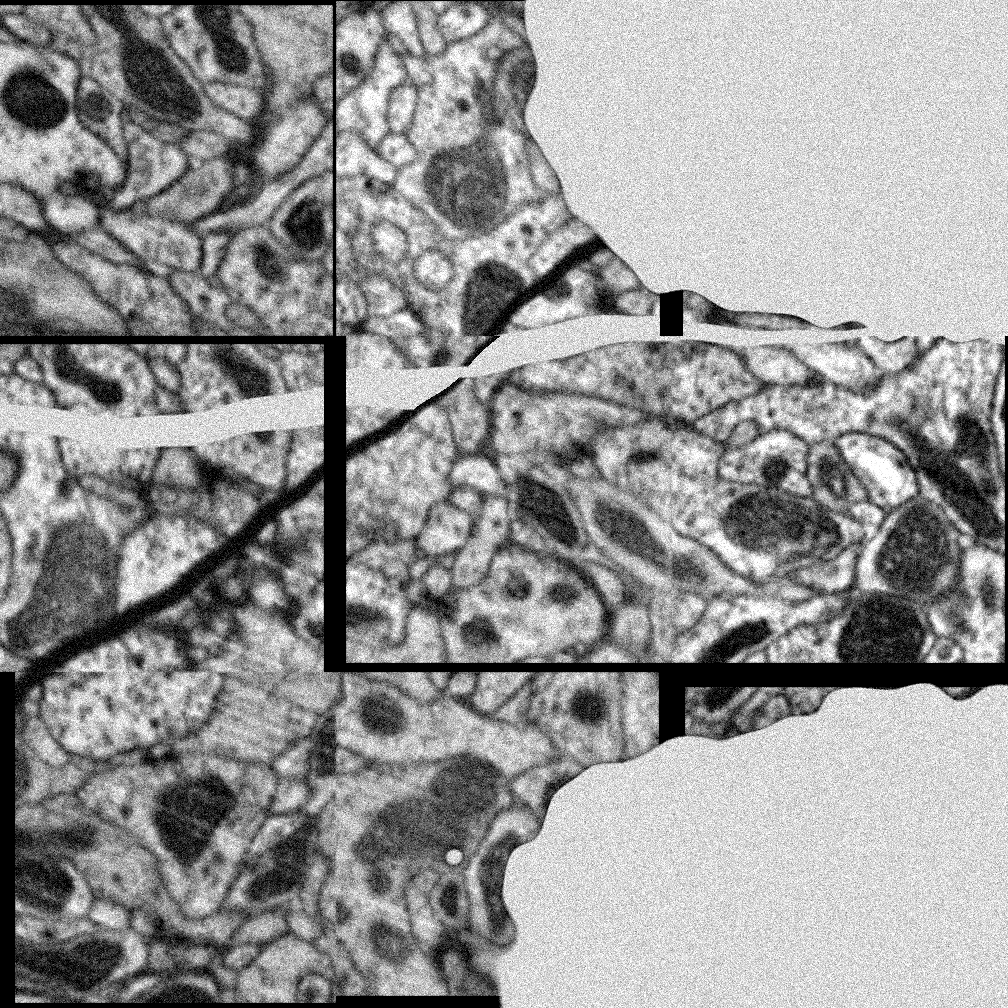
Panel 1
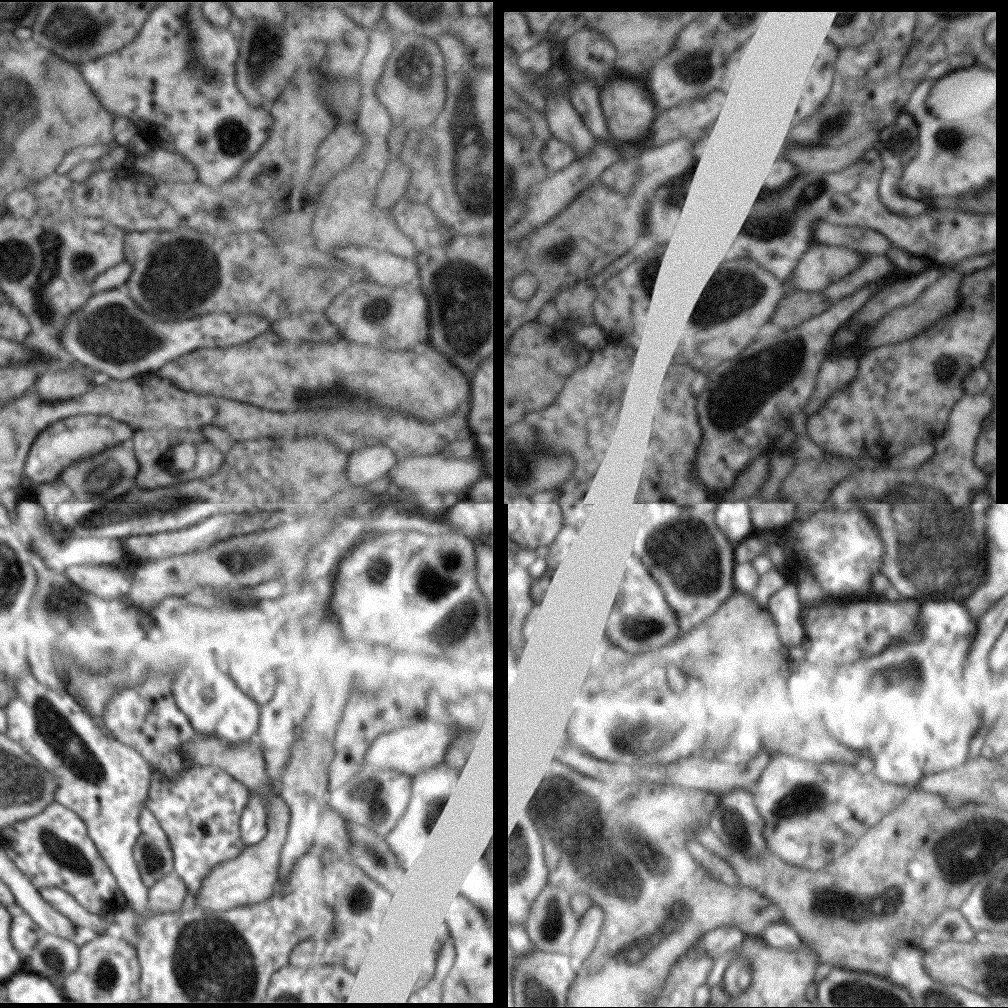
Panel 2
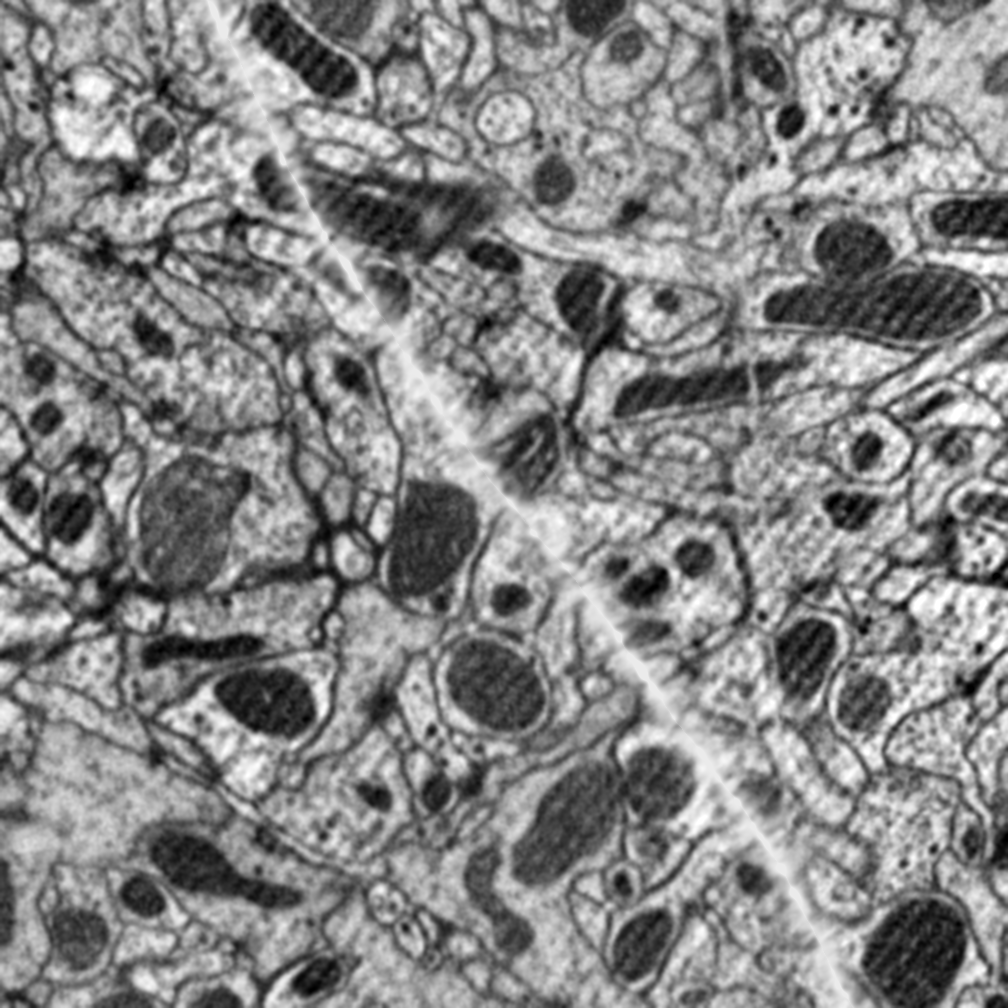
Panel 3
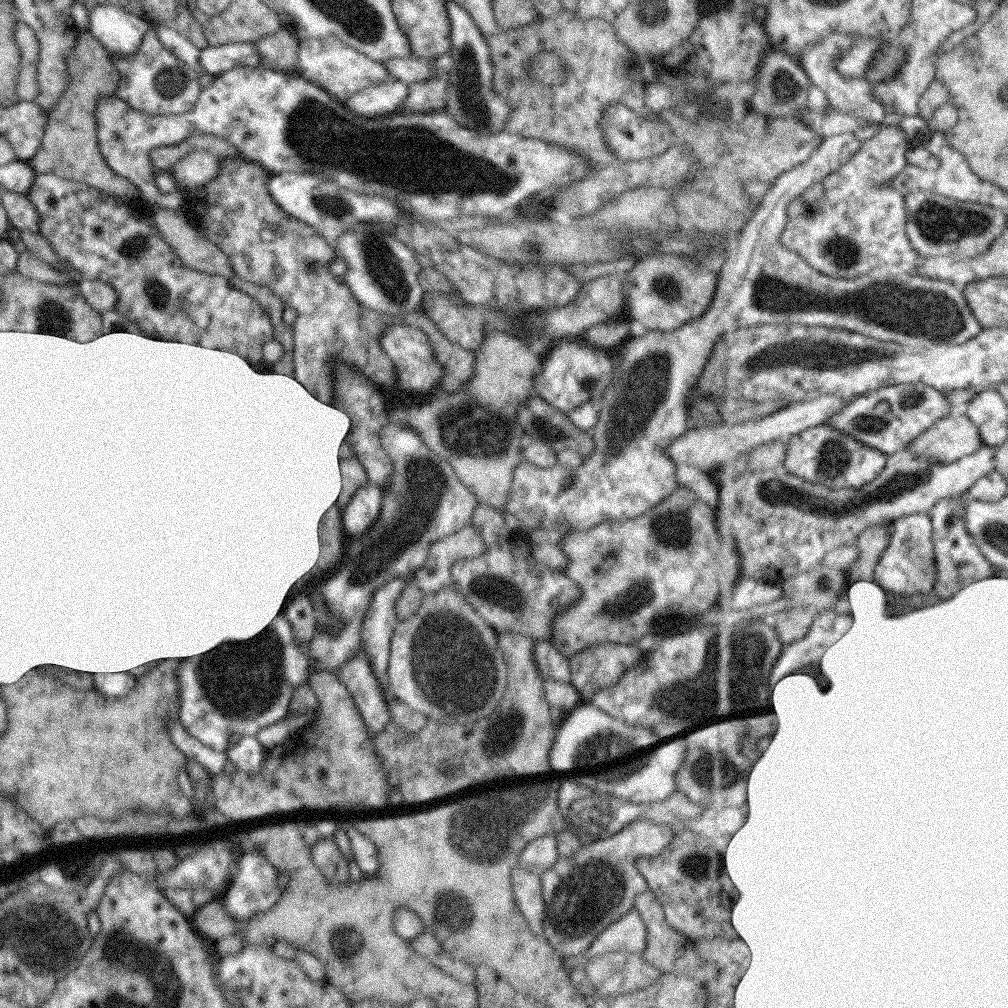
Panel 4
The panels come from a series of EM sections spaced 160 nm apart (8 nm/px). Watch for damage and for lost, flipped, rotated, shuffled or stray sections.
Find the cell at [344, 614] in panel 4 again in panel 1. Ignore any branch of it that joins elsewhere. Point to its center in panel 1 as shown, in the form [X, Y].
[368, 456]

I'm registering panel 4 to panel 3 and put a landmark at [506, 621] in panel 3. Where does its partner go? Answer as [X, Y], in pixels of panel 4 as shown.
[470, 604]

